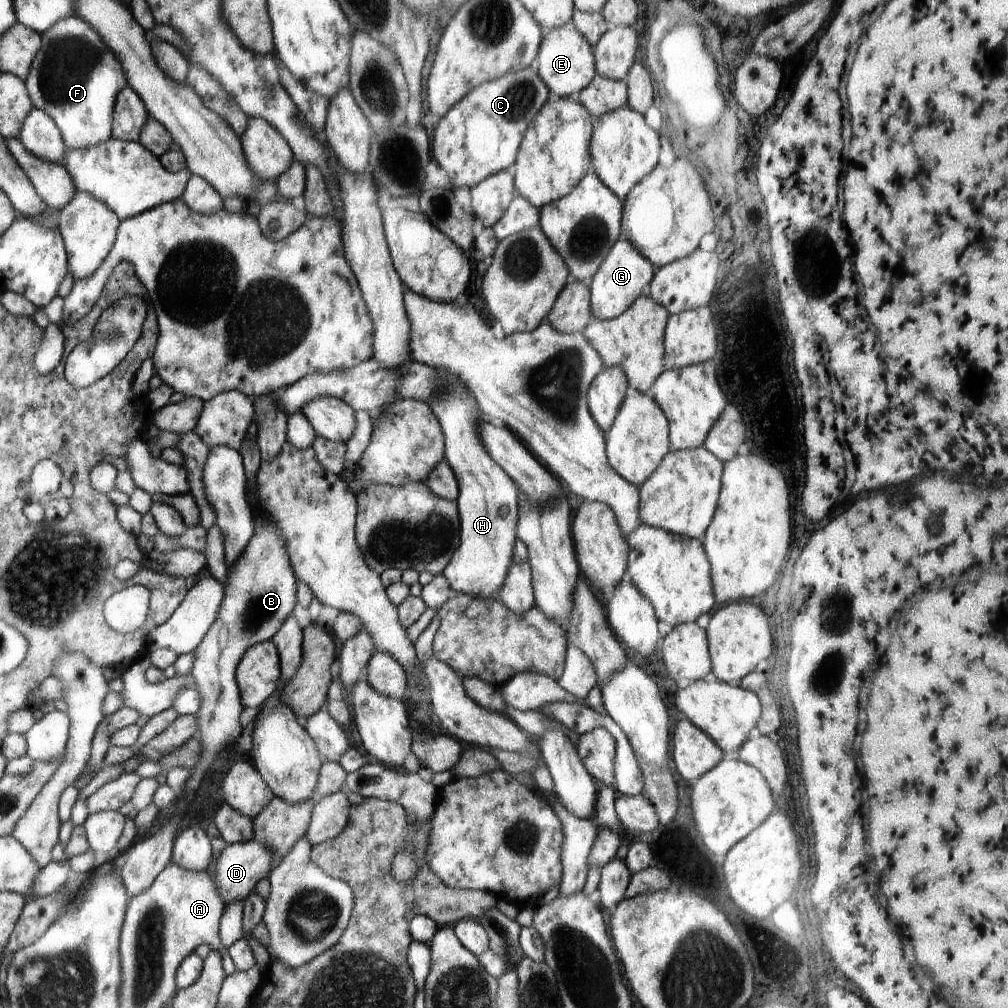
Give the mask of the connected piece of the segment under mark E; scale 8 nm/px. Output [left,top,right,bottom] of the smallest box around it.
[535,20,597,97]

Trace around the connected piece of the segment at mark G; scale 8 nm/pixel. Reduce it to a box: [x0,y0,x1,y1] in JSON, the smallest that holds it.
[588,230,654,320]

